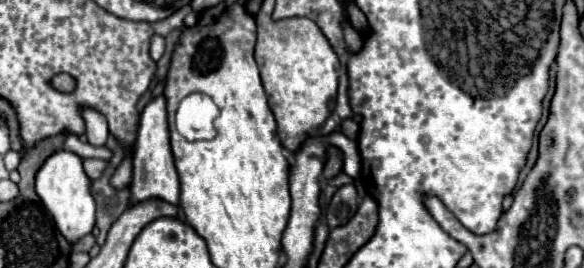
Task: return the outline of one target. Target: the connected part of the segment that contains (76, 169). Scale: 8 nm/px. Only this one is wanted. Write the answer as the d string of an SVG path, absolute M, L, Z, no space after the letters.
M59 150L47 158L35 178L35 188L45 208L55 220L55 226L65 236L69 244L75 244L79 238L89 234L95 226L95 200L91 196L91 180L83 170L83 160L77 154Z

